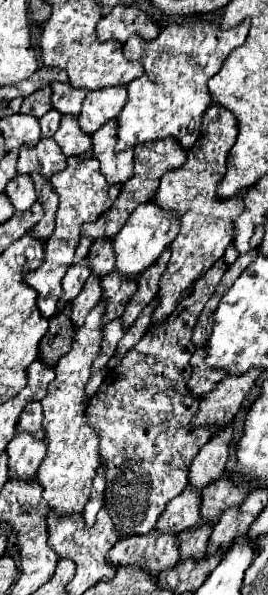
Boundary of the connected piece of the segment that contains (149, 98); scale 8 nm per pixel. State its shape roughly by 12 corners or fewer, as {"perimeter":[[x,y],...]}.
{"perimeter":[[184,19],[124,43],[128,85],[116,151],[166,137],[192,149],[206,81],[244,43]]}

